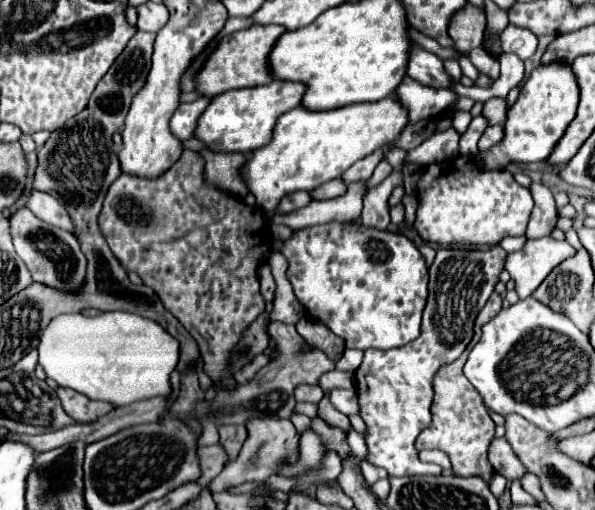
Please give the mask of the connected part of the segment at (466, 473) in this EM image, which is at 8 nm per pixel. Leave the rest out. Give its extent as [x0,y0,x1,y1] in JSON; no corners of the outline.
[415,292,501,484]

